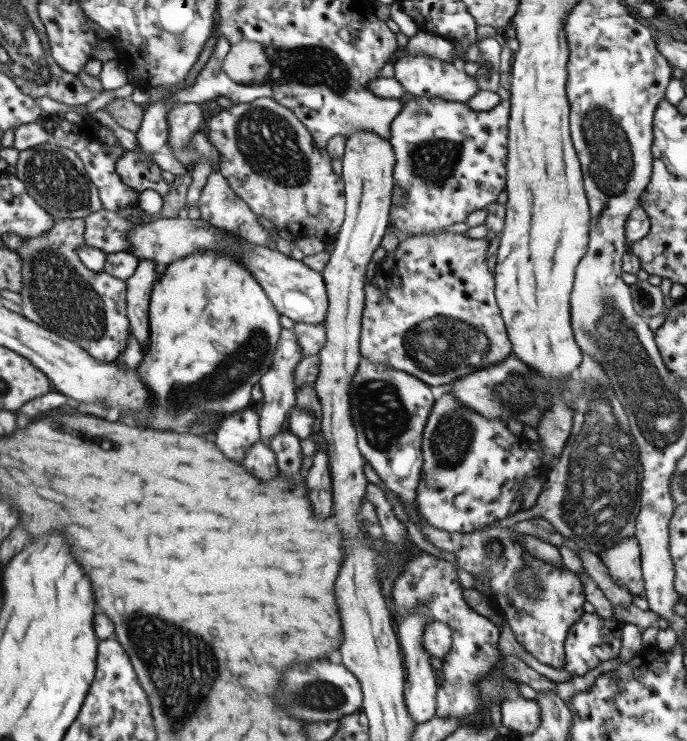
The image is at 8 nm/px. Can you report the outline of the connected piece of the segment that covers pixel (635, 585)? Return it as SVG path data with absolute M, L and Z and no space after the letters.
M635 536L624 538L616 546L602 550L598 556L608 567L608 576L614 583L633 596L645 596L640 544Z

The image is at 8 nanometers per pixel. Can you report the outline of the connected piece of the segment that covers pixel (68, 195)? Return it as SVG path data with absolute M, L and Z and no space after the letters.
M48 142L19 151L16 174L26 190L56 219L86 218L101 209L97 186L90 180L82 159L66 147Z

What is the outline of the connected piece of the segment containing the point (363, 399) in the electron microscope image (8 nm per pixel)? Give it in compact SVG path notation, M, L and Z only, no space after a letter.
M362 355L355 378L348 390L348 397L364 461L388 489L402 502L412 505L418 513L416 495L424 463L422 435L435 402L431 386L412 374L380 362L371 362Z

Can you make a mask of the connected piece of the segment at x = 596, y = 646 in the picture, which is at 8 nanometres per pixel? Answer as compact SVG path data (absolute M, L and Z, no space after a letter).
M584 613L578 622L572 623L565 640L564 669L582 676L589 670L596 668L598 664L610 658L616 658L622 644L622 625L613 620L606 620L594 613Z

